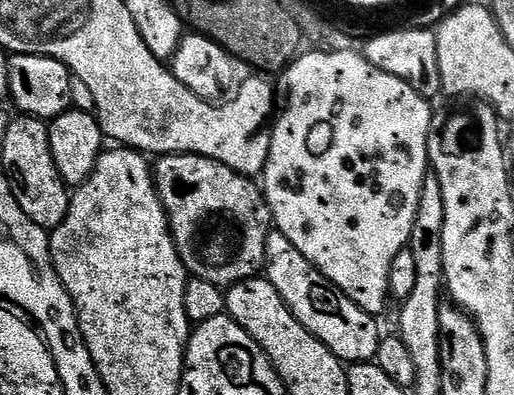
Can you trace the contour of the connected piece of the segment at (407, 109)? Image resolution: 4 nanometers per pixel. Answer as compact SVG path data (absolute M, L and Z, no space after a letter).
M319 51L310 52L307 56L299 55L285 69L284 77L286 76L286 84L290 87L290 93L286 96L286 105L283 108L281 105L272 124L270 149L266 166L260 173L260 187L266 197L266 205L270 207L273 227L280 234L284 234L284 238L288 238L288 242L292 242L292 246L296 246L296 250L300 250L300 254L304 254L304 258L312 262L312 266L319 268L330 283L337 286L344 294L348 294L348 298L352 298L356 306L360 306L371 316L378 318L386 308L386 300L391 299L388 270L392 270L392 258L396 258L401 248L409 245L412 226L416 222L416 210L420 206L424 178L432 164L432 140L430 144L430 138L432 138L431 124L435 113L432 107L430 108L431 101L427 97L419 94L412 86L408 86L408 82L396 78L396 74L388 74L372 66L372 62L368 62L368 58L361 51Z

